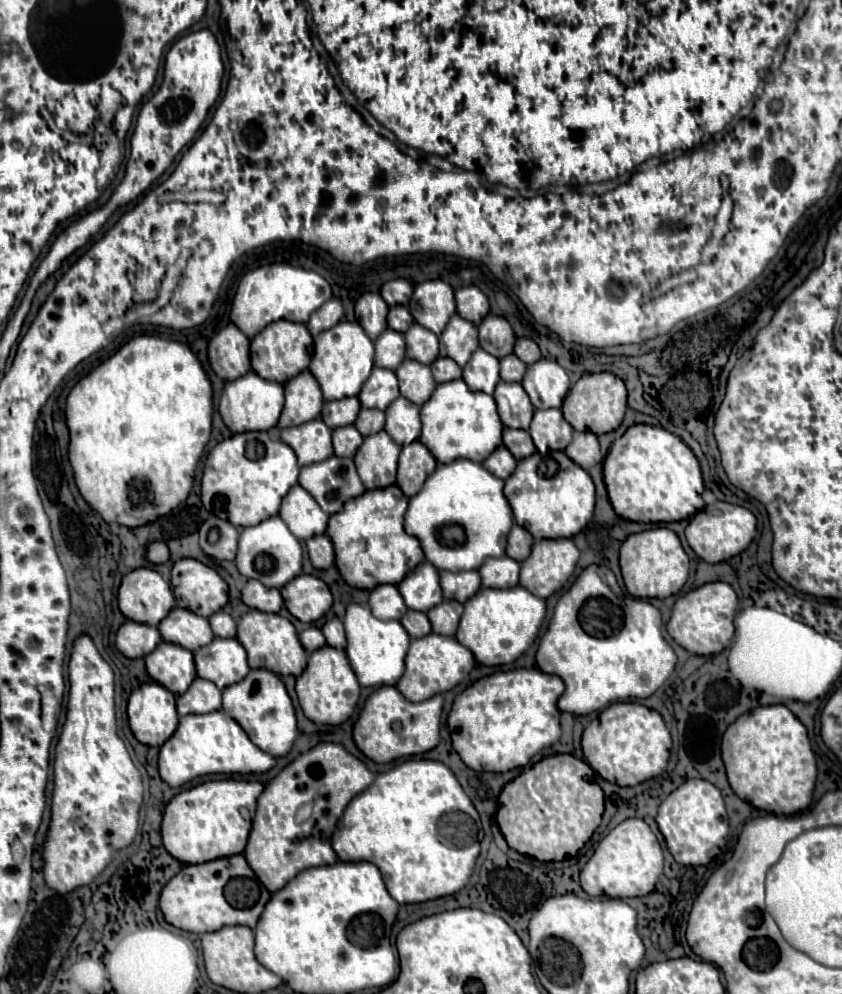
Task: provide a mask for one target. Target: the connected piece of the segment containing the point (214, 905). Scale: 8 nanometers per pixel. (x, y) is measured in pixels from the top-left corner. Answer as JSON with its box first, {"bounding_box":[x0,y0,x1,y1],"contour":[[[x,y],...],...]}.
{"bounding_box":[161,854,269,934],"contour":[[[235,854],[235,856],[227,856],[227,858],[217,858],[211,862],[203,862],[203,864],[193,864],[193,866],[183,866],[181,872],[177,876],[173,876],[167,886],[161,892],[161,912],[165,916],[165,920],[181,930],[187,932],[195,932],[195,934],[203,934],[203,932],[215,932],[223,926],[229,924],[243,924],[249,928],[255,928],[259,914],[263,912],[263,906],[269,900],[269,892],[263,890],[261,900],[251,908],[251,910],[235,910],[227,904],[225,896],[223,896],[223,888],[225,884],[235,878],[235,876],[247,876],[247,878],[255,878],[255,872],[251,870],[251,866],[247,864],[243,854]]]}

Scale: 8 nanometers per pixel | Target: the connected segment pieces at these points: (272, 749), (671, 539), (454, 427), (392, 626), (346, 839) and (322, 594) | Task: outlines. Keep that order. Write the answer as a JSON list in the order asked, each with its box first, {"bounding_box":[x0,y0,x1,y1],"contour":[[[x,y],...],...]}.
[{"bounding_box":[223,670,299,758],"contour":[[[251,670],[247,678],[227,686],[223,690],[223,712],[231,714],[231,718],[235,718],[235,722],[239,722],[243,730],[247,730],[247,736],[251,738],[251,742],[255,742],[255,746],[267,750],[267,754],[275,754],[275,758],[289,754],[299,734],[295,708],[285,690],[285,684],[277,674],[269,670]]]},{"bounding_box":[621,526,689,598],"contour":[[[665,526],[631,534],[621,546],[621,572],[625,588],[637,598],[667,598],[677,594],[689,576],[689,556],[677,534]]]},{"bounding_box":[419,380,503,462],"contour":[[[463,380],[437,384],[431,398],[421,406],[421,436],[419,440],[431,450],[437,462],[453,462],[455,458],[471,458],[483,462],[491,450],[503,444],[503,424],[495,410],[495,400],[483,392],[471,392]]]},{"bounding_box":[343,604,409,686],"contour":[[[349,604],[347,616],[343,620],[345,634],[347,634],[347,656],[349,664],[359,680],[361,686],[383,686],[383,684],[397,684],[405,670],[405,654],[409,650],[409,634],[403,630],[399,620],[381,622],[377,620],[369,606]]]},{"bounding_box":[333,760,481,904],"contour":[[[405,760],[401,764],[397,764],[393,770],[387,770],[387,772],[381,772],[377,774],[375,782],[363,790],[363,794],[357,794],[349,806],[345,808],[345,814],[341,818],[341,826],[335,830],[333,834],[333,850],[335,854],[339,856],[339,860],[343,862],[357,862],[357,860],[367,860],[371,864],[375,864],[385,880],[385,886],[387,886],[387,892],[399,902],[399,904],[411,904],[411,902],[427,902],[427,900],[435,900],[435,898],[443,898],[443,896],[449,896],[449,894],[455,894],[457,890],[461,890],[467,882],[469,882],[469,876],[473,872],[473,866],[477,862],[477,856],[479,856],[479,834],[481,834],[481,826],[479,826],[479,814],[471,802],[471,798],[465,794],[465,790],[461,788],[461,784],[457,782],[455,774],[443,764],[443,762],[437,762],[437,760]]]},{"bounding_box":[281,574,333,622],"contour":[[[309,574],[295,576],[287,586],[281,588],[287,610],[301,622],[319,620],[333,604],[329,586]]]}]

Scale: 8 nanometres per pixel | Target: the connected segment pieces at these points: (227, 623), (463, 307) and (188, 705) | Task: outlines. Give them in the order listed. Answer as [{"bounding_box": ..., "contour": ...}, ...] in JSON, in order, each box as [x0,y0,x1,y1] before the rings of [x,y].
[{"bounding_box":[209,612,235,638],"contour":[[[215,612],[209,616],[209,624],[219,638],[233,638],[235,636],[235,620],[225,612]]]},{"bounding_box":[455,286,489,326],"contour":[[[463,286],[455,292],[457,314],[479,326],[479,322],[489,314],[489,300],[477,286]]]},{"bounding_box":[177,678,221,714],"contour":[[[195,678],[195,682],[187,688],[185,694],[177,696],[177,712],[185,714],[207,714],[221,710],[221,690],[203,678]]]}]

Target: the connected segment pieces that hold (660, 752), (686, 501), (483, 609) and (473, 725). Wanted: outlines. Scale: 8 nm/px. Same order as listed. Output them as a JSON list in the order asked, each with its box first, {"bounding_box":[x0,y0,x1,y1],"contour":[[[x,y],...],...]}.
[{"bounding_box":[581,702,671,786],"contour":[[[615,702],[585,728],[581,744],[585,760],[603,780],[619,786],[635,786],[665,770],[671,734],[659,712],[637,702]]]},{"bounding_box":[603,424,705,522],"contour":[[[635,424],[621,438],[617,438],[611,444],[609,454],[605,458],[603,478],[615,512],[631,522],[677,522],[695,516],[705,506],[703,502],[705,486],[695,454],[679,436],[671,434],[661,426]]]},{"bounding_box":[455,586,545,666],"contour":[[[515,586],[509,590],[481,588],[475,598],[469,598],[465,602],[455,638],[475,654],[477,662],[485,666],[503,666],[515,662],[535,642],[543,618],[545,600],[533,596],[523,586]]]},{"bounding_box":[447,668,565,772],"contour":[[[515,668],[507,672],[495,672],[491,676],[485,676],[471,686],[467,686],[453,702],[453,708],[447,718],[447,726],[451,722],[451,740],[453,748],[461,756],[461,760],[481,772],[507,772],[519,766],[525,766],[539,750],[553,746],[559,736],[561,736],[561,726],[559,726],[559,708],[557,700],[563,694],[565,684],[559,676],[555,674],[545,674],[537,668]]]}]

